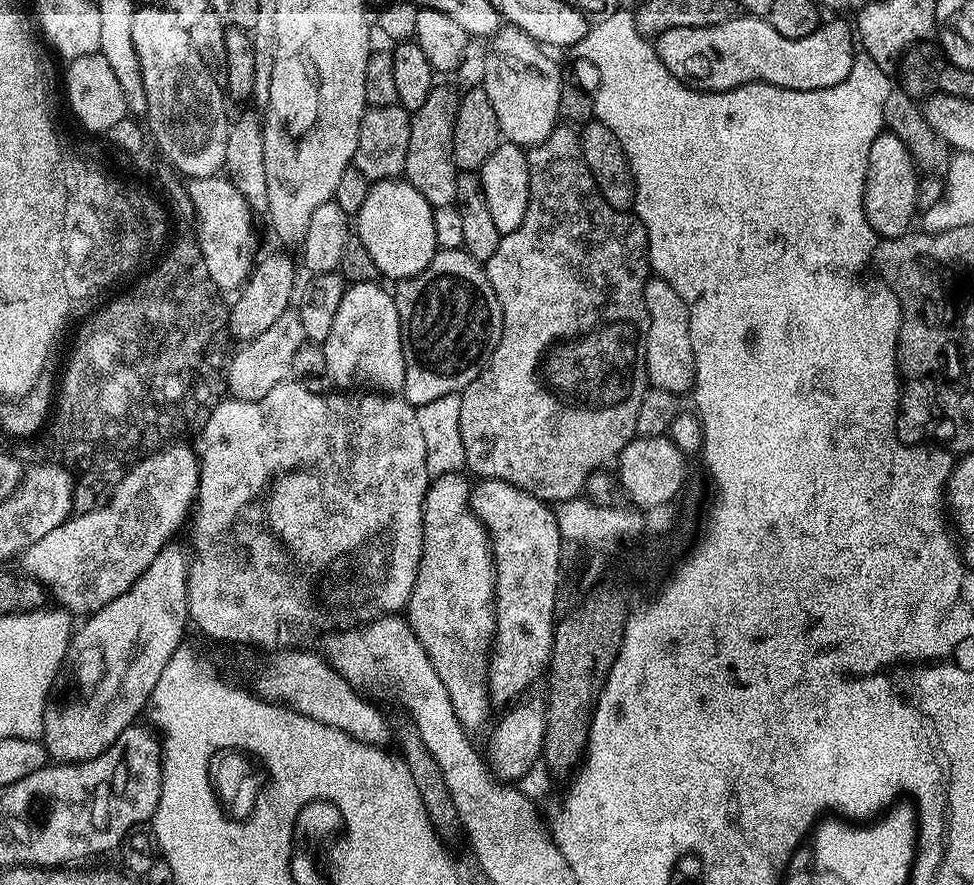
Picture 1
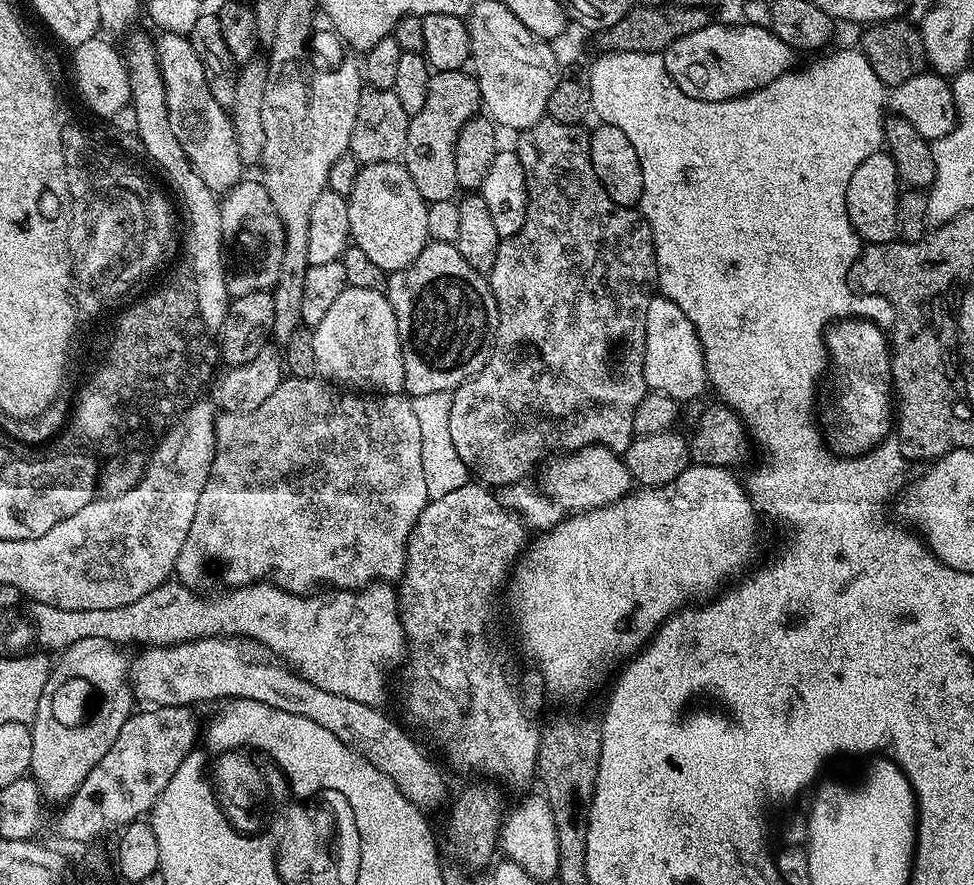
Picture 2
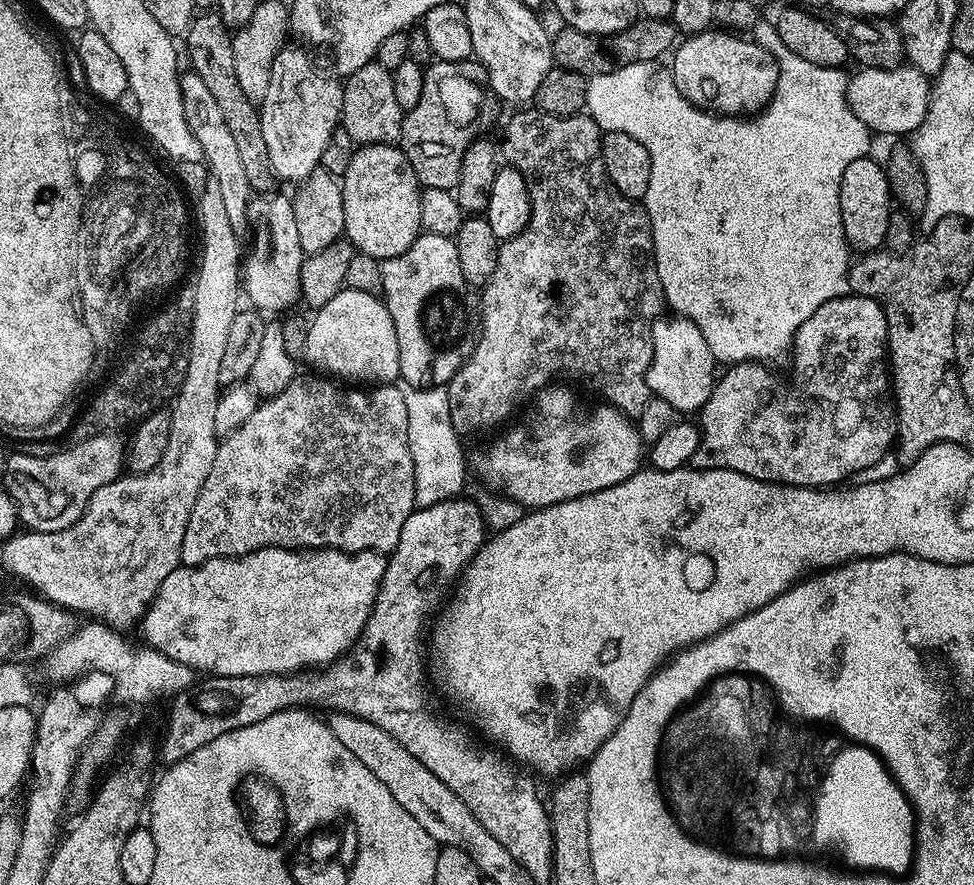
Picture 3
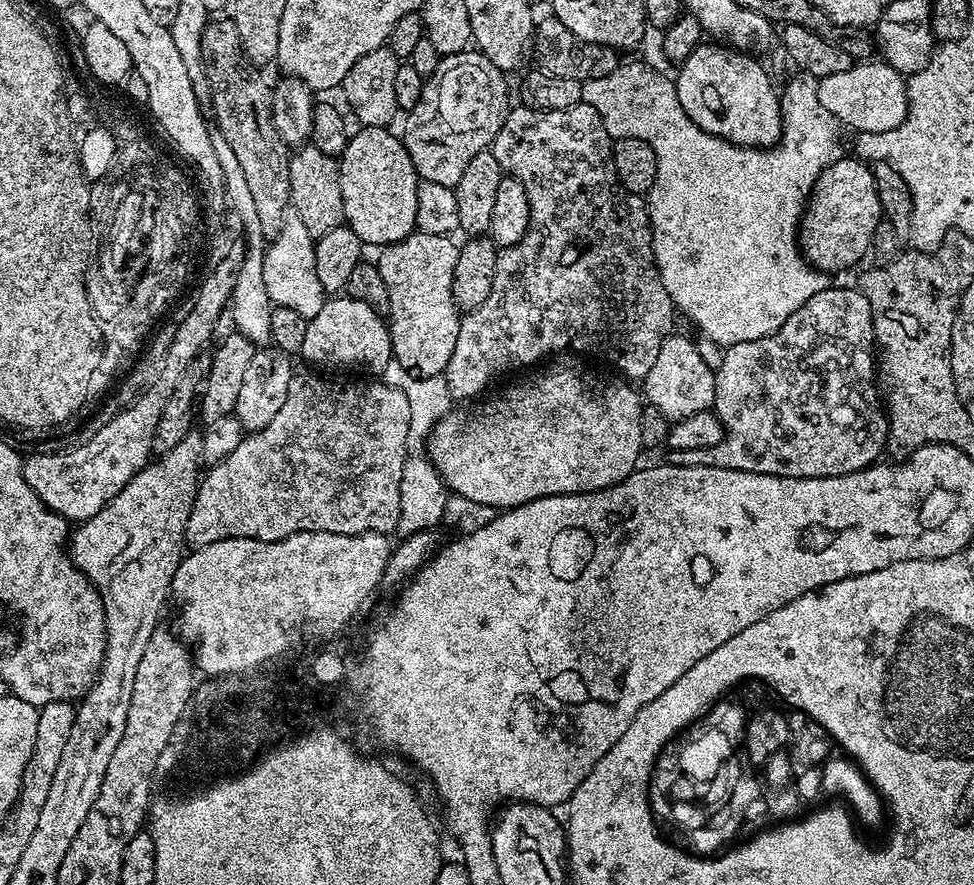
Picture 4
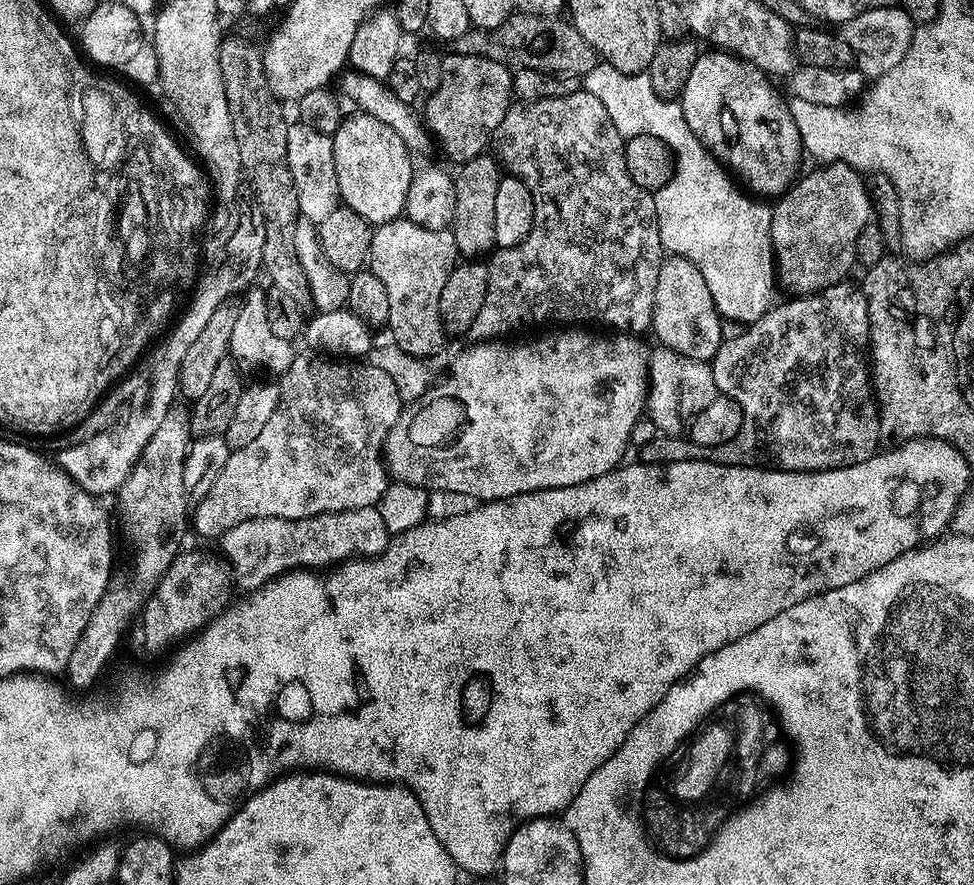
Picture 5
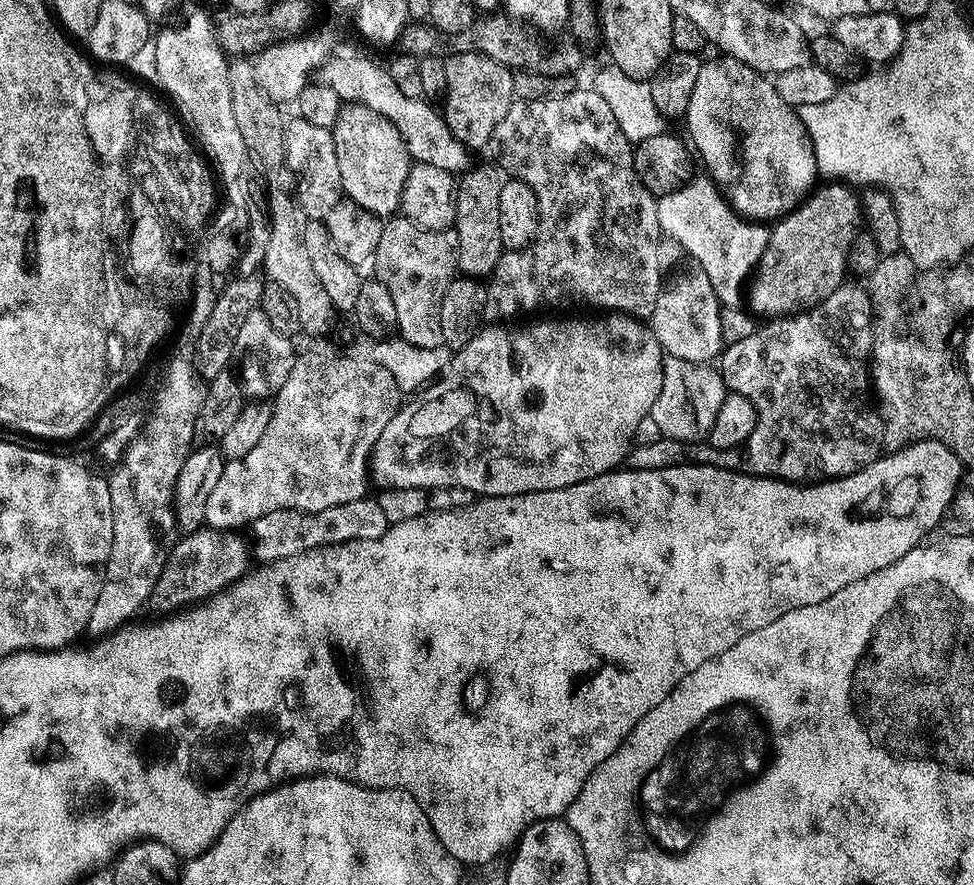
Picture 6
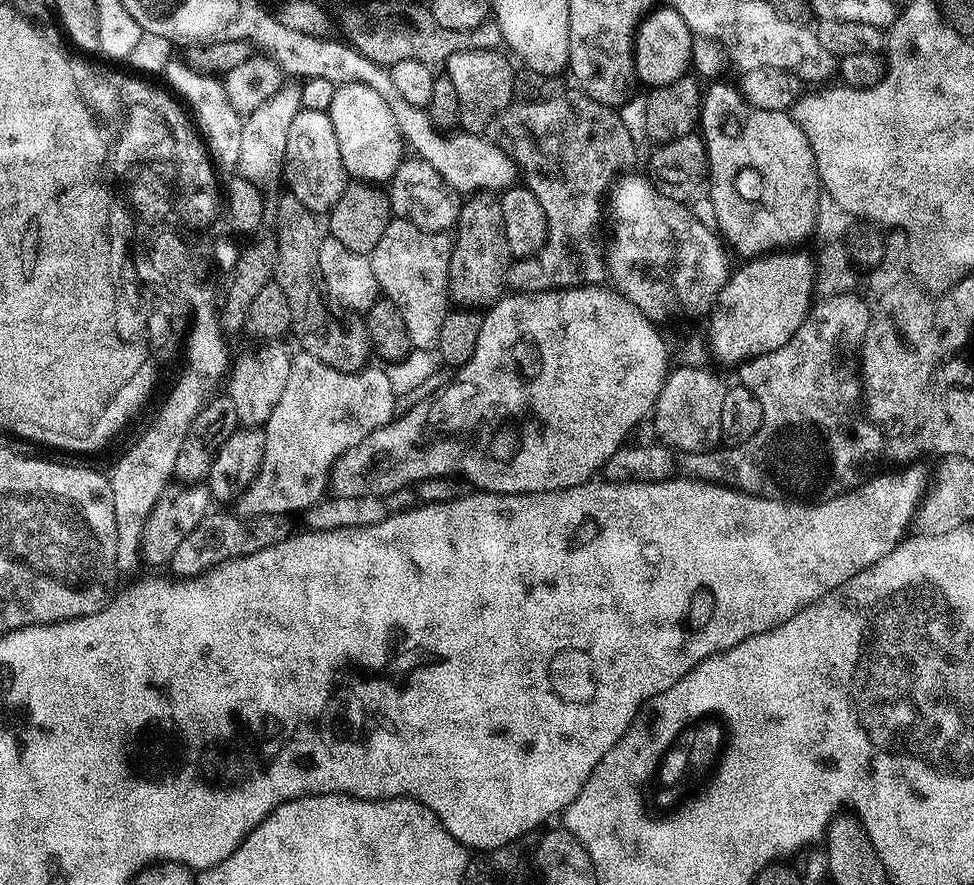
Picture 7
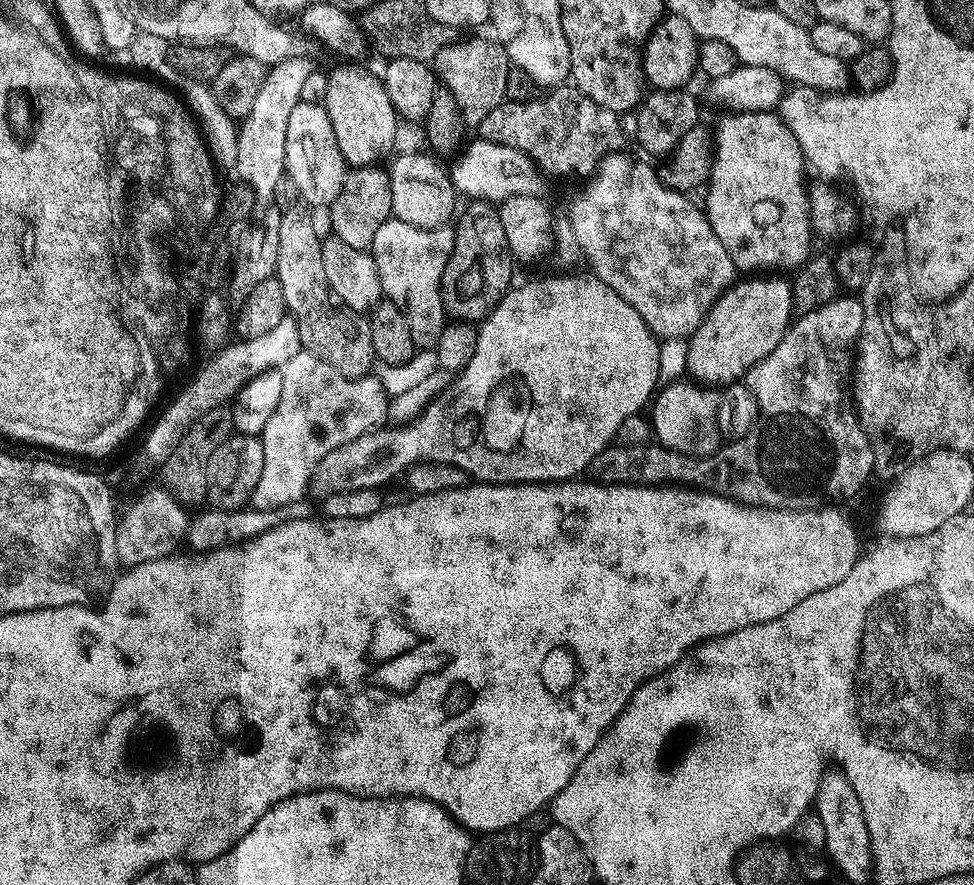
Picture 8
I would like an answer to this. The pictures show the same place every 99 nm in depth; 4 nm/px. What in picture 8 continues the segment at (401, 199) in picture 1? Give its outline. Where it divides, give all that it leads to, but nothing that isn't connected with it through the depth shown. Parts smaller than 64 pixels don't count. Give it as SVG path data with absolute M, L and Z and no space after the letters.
M360 68L331 69L323 105L330 114L330 126L334 126L338 150L342 150L349 165L375 165L379 161L376 159L391 146L396 136L398 117L379 75L371 76Z

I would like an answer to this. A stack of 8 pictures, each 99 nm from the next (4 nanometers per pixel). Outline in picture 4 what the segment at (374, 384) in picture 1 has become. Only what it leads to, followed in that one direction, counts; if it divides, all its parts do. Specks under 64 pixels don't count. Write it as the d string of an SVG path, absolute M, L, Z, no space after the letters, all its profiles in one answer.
M344 294L329 299L322 310L318 310L318 314L309 319L299 355L305 356L312 364L329 364L332 368L369 368L380 374L394 358L392 334L381 313L366 306L366 302Z

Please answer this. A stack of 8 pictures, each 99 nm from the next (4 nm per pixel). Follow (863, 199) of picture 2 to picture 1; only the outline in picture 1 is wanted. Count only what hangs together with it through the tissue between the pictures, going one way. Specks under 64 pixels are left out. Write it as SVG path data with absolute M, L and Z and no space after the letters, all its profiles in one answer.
M887 130L881 132L870 146L868 173L864 176L864 213L866 222L870 222L877 237L893 240L913 227L912 215L918 212L917 190L918 173L916 163L910 158L910 150L902 146L894 133Z

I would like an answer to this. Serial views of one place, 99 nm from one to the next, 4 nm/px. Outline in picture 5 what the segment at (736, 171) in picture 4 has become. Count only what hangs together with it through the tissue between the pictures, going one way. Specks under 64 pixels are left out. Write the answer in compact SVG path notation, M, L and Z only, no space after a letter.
M607 62L597 63L594 70L590 70L587 76L582 80L583 91L594 94L594 98L598 98L602 102L602 106L606 106L606 110L610 114L610 118L614 122L614 126L618 126L618 130L626 138L630 136L637 136L638 134L650 134L654 138L658 138L663 144L672 151L674 157L674 171L670 182L666 186L655 189L654 195L656 198L656 217L660 223L660 242L665 253L681 256L684 259L688 259L702 272L703 278L706 280L707 286L710 288L710 294L713 295L713 301L716 304L716 309L720 316L725 321L737 320L740 326L747 326L755 323L756 320L760 320L764 315L773 307L774 301L772 301L772 283L776 280L776 274L778 276L778 264L774 259L774 247L772 244L772 211L771 207L767 207L760 200L751 200L744 192L739 192L736 189L736 184L731 180L729 169L725 167L720 160L716 158L709 151L707 146L700 141L694 134L694 130L690 130L690 126L686 122L684 117L684 111L682 106L675 99L665 98L660 92L657 91L653 84L651 75L648 74L633 74L630 72L623 72L618 70L612 64Z

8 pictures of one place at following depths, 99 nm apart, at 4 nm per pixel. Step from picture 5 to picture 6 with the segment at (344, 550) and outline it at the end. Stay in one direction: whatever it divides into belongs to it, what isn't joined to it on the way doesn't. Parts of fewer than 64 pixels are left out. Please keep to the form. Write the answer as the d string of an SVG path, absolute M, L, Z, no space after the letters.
M365 498L342 502L338 506L330 506L317 512L299 512L287 508L285 512L266 514L258 518L250 526L250 532L256 535L254 540L254 556L257 561L271 562L279 560L282 555L280 544L285 553L308 552L312 548L322 548L325 544L345 544L350 540L373 540L386 534L389 521L382 514L379 499Z

